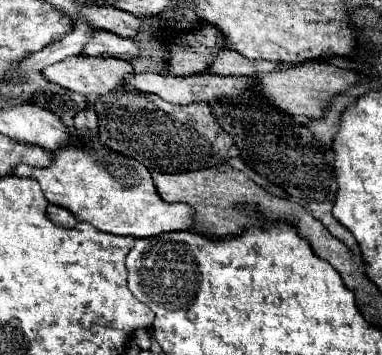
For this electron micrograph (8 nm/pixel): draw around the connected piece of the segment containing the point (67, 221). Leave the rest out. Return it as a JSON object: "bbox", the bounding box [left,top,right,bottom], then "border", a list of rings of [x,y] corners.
{"bbox":[47,204,77,228],"border":[[[49,204],[47,206],[47,214],[49,214],[49,218],[55,224],[61,224],[65,228],[73,228],[77,224],[77,218],[67,208],[61,208],[61,206],[55,206],[55,204]]]}

